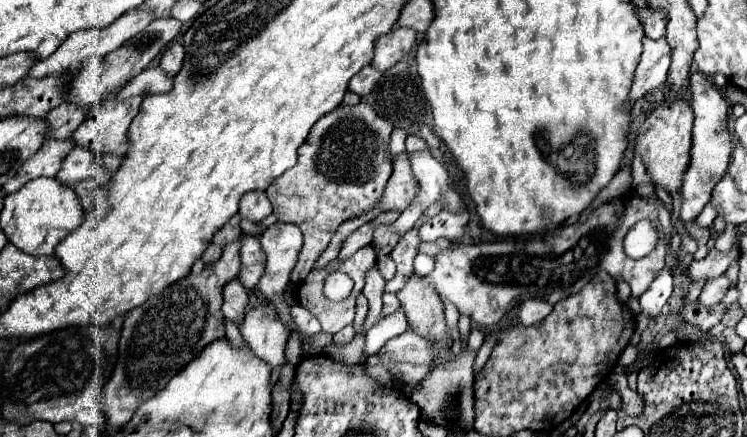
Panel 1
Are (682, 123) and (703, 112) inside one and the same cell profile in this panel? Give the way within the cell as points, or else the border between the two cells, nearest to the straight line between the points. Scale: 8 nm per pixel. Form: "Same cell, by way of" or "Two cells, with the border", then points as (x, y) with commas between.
Two cells, with the border (679, 191), (683, 184), (685, 173), (687, 172), (687, 169), (689, 168), (689, 164), (691, 161), (694, 112), (692, 102), (689, 96)

